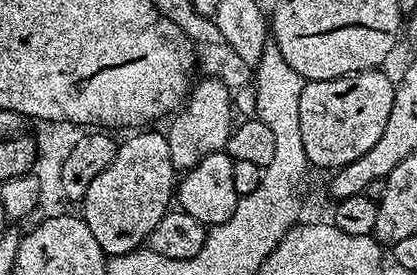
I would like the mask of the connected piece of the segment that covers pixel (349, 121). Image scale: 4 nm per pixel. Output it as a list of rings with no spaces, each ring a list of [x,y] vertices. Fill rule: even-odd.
[[[382,69],[362,70],[333,80],[304,81],[301,92],[301,140],[305,156],[312,167],[320,166],[334,172],[341,166],[353,164],[385,132],[389,112],[393,108],[396,83]]]

